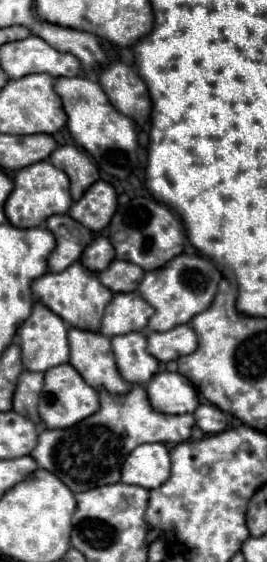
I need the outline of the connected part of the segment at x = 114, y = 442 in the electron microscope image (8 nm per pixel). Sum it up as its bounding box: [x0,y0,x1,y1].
[32,384,194,492]

